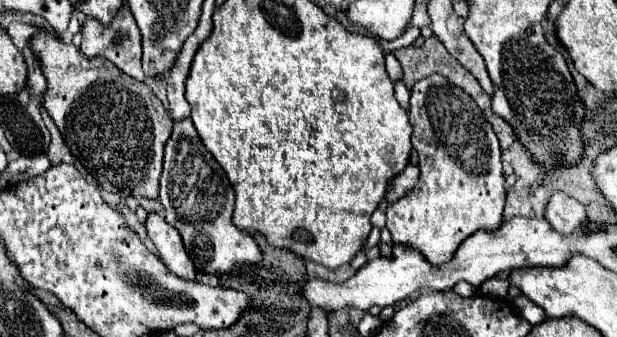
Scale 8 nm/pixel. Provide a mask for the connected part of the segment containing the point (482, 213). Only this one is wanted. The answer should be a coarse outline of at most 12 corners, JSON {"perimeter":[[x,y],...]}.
{"perimeter":[[442,74],[410,90],[420,178],[396,244],[444,264],[502,224],[500,146]]}

